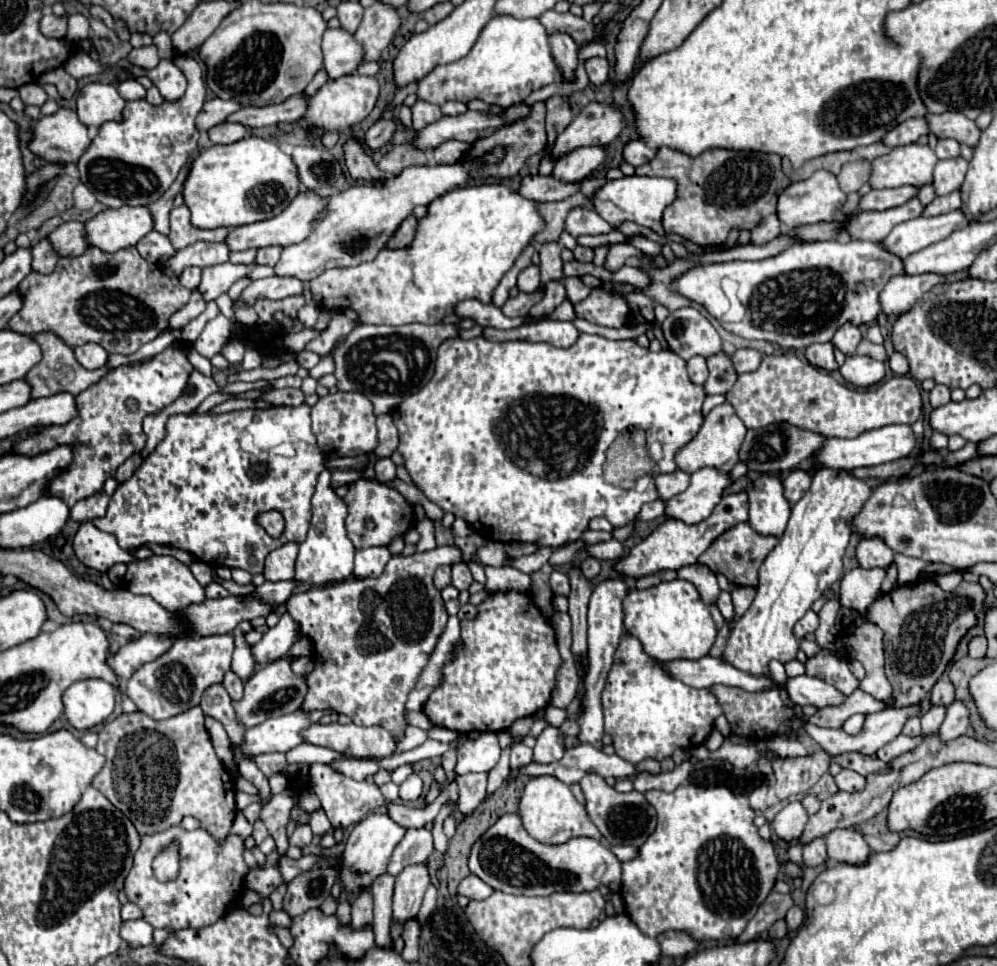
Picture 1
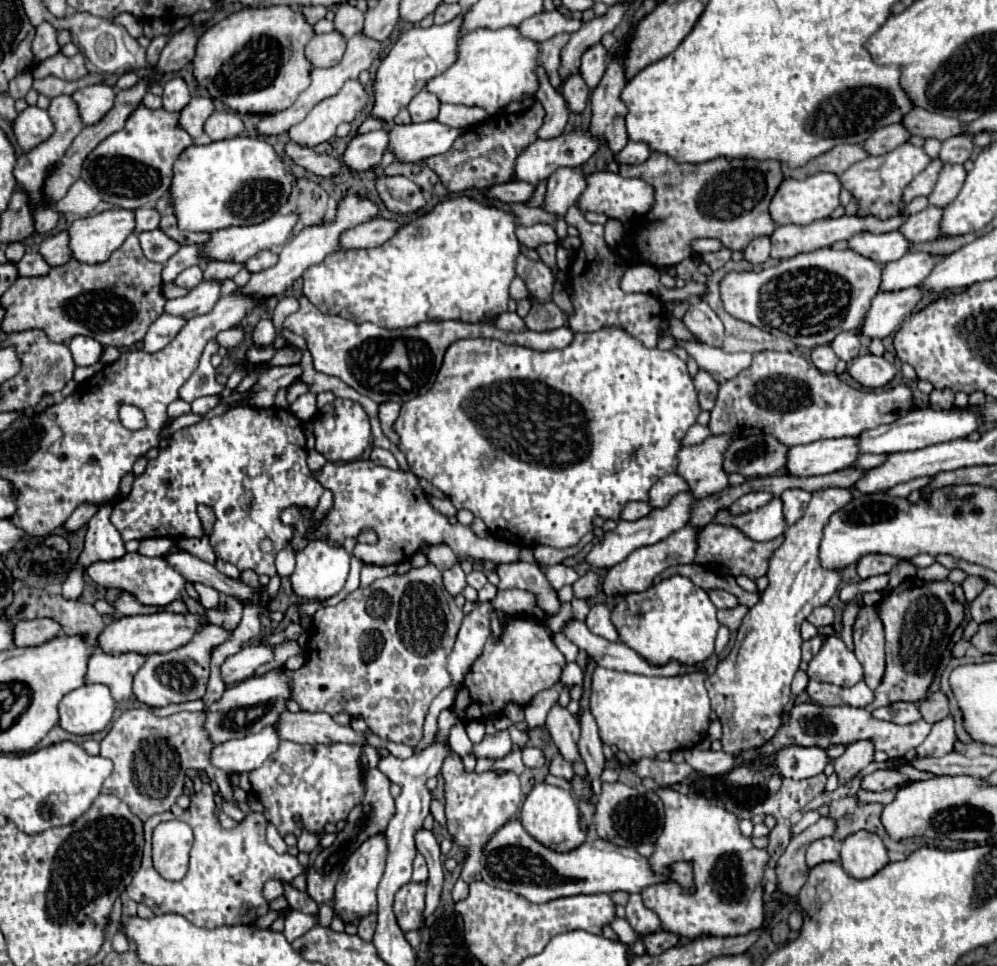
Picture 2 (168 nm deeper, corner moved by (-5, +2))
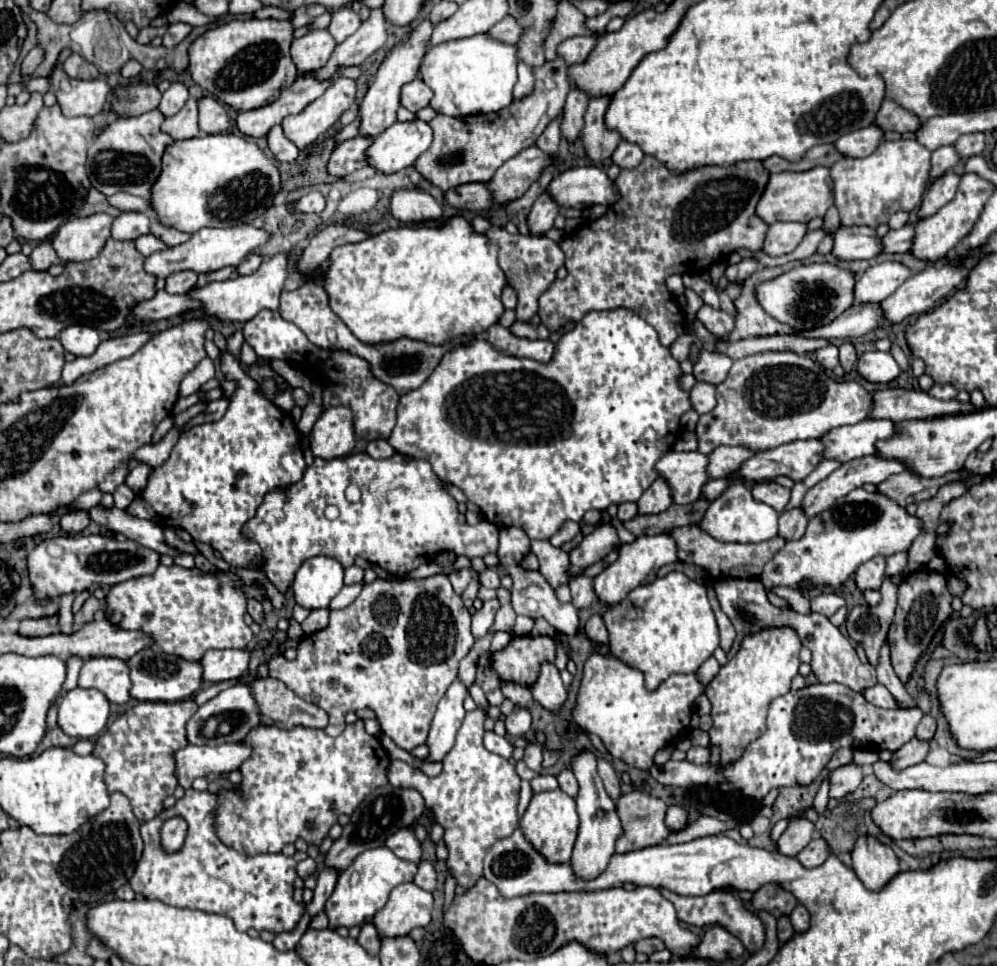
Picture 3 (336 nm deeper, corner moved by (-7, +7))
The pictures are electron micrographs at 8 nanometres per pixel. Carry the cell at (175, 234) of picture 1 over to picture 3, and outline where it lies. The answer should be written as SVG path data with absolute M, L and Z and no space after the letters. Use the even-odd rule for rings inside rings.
M151 222L151 226L149 226L149 232L153 234L153 236L157 236L157 238L161 238L165 244L169 244L169 246L177 246L177 244L183 244L183 242L187 242L191 236L189 234L185 234L185 232L179 232L179 230L175 230L175 228L169 228L169 226L163 226L163 224L159 224L159 222Z

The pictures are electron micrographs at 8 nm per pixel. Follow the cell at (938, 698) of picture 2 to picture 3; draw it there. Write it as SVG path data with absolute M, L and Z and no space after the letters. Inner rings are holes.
M925 716L925 718L919 722L919 726L917 726L915 738L917 738L917 740L931 740L933 734L935 734L935 728L937 728L935 720L933 720L931 716Z

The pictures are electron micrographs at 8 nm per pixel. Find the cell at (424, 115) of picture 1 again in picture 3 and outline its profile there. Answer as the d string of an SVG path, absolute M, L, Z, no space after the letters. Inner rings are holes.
M415 78L401 88L401 106L405 106L411 112L425 108L429 104L429 98L431 90L429 86L425 86L425 82L421 82L421 78Z

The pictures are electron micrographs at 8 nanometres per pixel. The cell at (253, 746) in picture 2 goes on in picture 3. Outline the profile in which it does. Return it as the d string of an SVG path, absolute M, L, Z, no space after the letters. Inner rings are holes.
M221 744L221 746L185 746L175 752L175 776L179 786L187 788L187 780L205 778L211 772L223 774L237 770L241 762L249 758L249 746L239 744Z

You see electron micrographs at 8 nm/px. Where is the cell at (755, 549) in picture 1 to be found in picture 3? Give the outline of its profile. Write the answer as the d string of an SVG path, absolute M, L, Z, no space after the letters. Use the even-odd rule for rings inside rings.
M683 526L683 528L673 528L669 536L677 544L677 558L681 562L695 564L703 568L713 580L719 578L759 578L765 562L777 554L785 546L785 540L781 536L775 536L771 540L759 542L759 544L737 544L737 542L719 542L711 538L707 532L703 532L699 526Z

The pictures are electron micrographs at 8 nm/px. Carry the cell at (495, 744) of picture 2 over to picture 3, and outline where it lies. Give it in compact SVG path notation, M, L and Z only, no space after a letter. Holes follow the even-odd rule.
M515 706L515 710L505 720L505 726L511 736L523 736L531 728L531 712L527 708Z

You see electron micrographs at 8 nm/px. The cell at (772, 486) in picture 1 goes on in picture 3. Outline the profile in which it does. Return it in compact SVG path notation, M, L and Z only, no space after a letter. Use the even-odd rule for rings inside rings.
M733 480L731 486L709 504L699 528L721 542L763 542L777 536L777 518L779 514L771 506L753 500L751 490L741 480Z

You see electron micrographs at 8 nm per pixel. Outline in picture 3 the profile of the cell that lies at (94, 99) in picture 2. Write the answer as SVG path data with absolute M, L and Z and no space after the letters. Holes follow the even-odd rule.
M63 68L53 72L53 92L65 116L97 116L107 102L109 90L103 80L75 80Z

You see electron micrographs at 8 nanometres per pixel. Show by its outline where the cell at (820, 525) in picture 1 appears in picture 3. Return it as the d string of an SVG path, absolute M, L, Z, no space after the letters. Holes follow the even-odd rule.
M785 628L785 630L763 630L761 634L751 634L749 638L743 638L743 644L737 656L731 658L713 678L713 682L707 686L705 694L711 702L711 720L713 720L713 726L709 730L709 736L711 736L709 748L717 746L721 750L719 754L721 766L727 766L739 760L741 752L765 732L765 718L767 718L767 708L771 700L787 694L791 690L791 680L797 676L797 670L801 664L799 650L801 650L801 640L797 638L795 630Z

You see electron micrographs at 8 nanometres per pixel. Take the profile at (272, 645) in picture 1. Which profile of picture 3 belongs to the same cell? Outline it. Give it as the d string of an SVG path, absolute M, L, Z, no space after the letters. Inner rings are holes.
M209 650L199 660L203 666L203 680L225 682L239 678L249 664L249 650Z

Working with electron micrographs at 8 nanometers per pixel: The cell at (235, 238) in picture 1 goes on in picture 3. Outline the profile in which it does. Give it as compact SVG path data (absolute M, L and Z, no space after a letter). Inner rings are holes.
M241 224L233 228L201 228L189 238L189 242L173 246L173 248L165 248L165 250L159 250L147 256L145 272L155 278L167 278L183 270L193 270L201 274L201 272L213 272L225 266L237 266L253 248L265 244L267 238L269 234L263 228L253 228L249 224Z

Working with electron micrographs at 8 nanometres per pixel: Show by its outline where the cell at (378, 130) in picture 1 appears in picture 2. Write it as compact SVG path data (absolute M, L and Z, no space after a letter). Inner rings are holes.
M383 129L357 135L349 143L345 157L343 157L343 163L355 171L371 169L371 167L381 163L381 157L383 157L387 143L389 143L389 135Z

